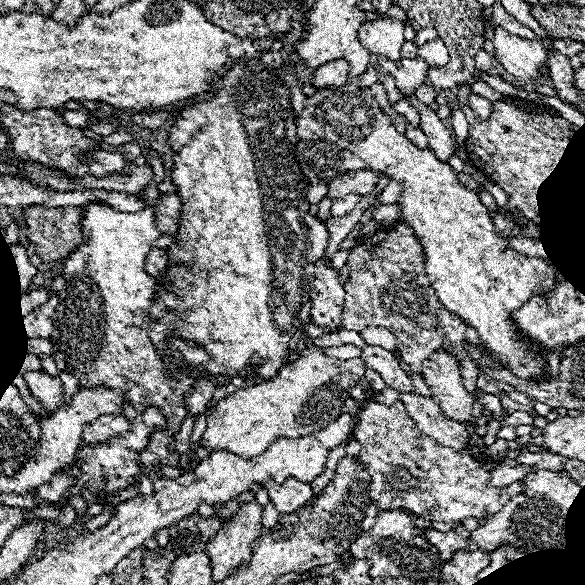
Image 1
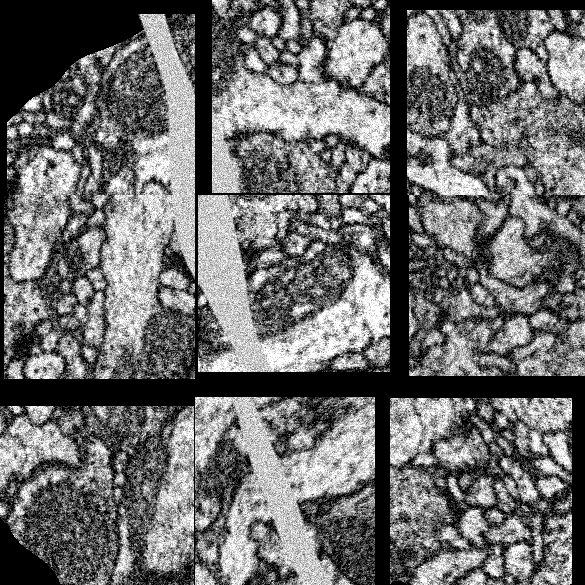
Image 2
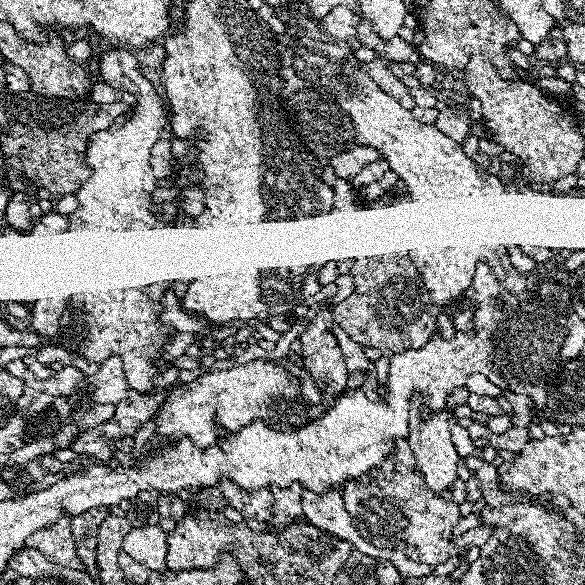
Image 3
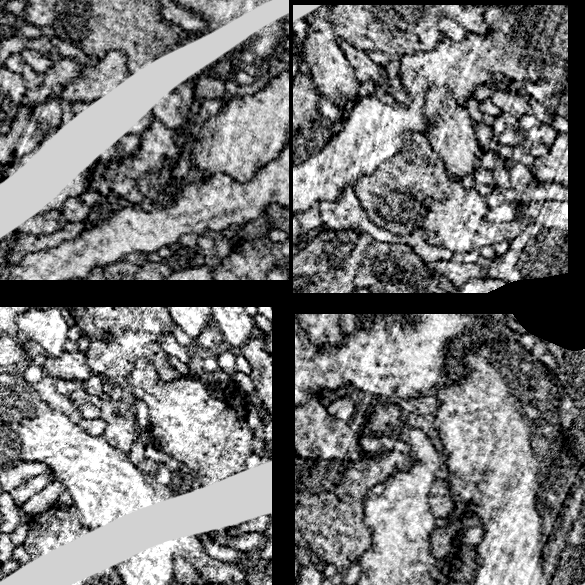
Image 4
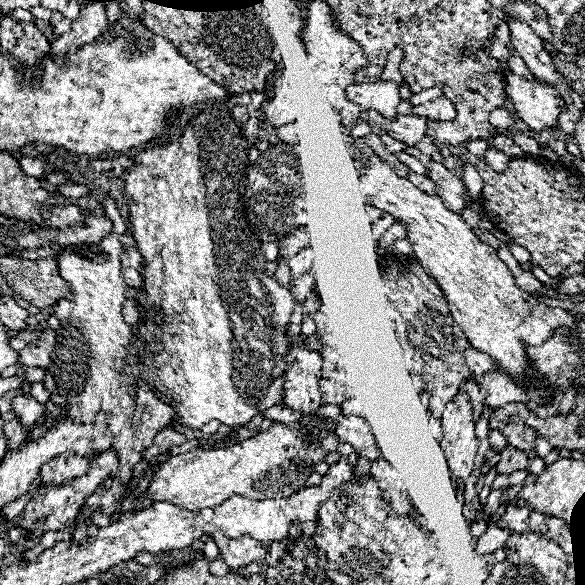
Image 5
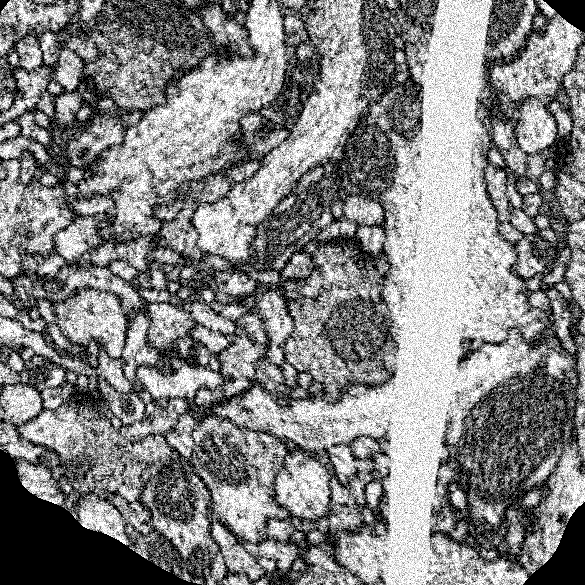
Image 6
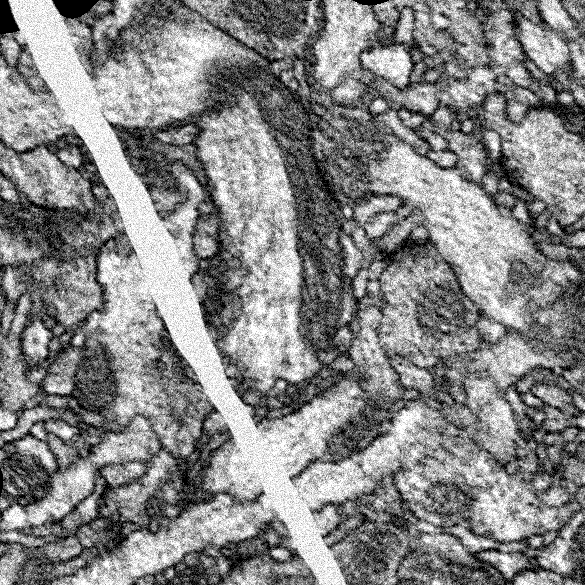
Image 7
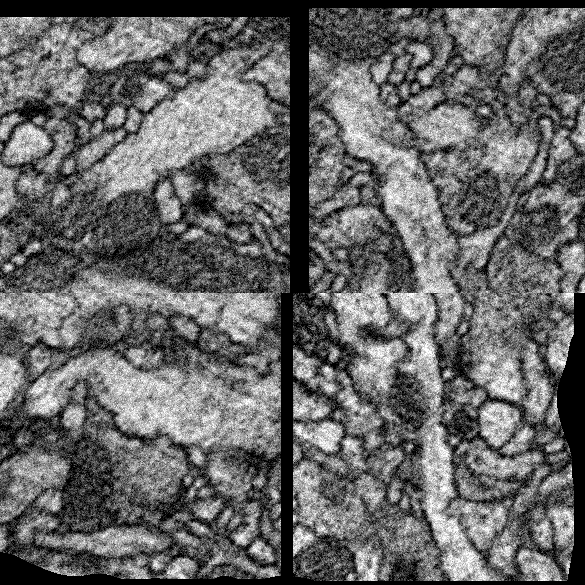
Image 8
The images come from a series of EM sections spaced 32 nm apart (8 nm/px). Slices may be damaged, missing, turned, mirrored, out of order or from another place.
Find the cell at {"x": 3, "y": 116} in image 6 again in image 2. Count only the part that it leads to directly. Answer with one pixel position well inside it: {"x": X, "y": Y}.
{"x": 516, "y": 529}

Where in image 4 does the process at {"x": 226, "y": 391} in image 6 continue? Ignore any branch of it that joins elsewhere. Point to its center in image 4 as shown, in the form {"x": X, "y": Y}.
{"x": 328, "y": 63}

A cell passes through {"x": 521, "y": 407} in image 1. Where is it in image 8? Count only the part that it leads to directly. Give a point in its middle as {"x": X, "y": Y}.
{"x": 401, "y": 65}

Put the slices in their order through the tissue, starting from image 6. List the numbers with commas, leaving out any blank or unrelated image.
6, 2, 8, 3, 4, 7, 5, 1

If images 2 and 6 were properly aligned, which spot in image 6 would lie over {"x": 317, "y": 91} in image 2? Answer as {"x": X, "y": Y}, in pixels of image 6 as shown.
{"x": 333, "y": 440}

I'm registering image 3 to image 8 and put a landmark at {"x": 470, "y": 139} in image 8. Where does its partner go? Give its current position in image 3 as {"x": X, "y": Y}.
{"x": 431, "y": 493}

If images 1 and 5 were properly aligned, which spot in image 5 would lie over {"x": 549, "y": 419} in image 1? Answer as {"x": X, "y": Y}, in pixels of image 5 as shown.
{"x": 546, "y": 462}

